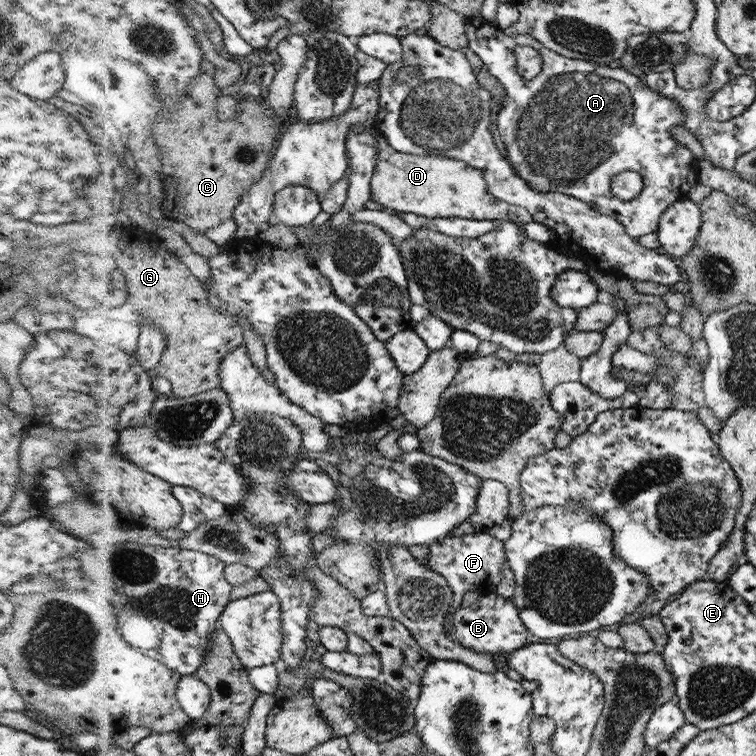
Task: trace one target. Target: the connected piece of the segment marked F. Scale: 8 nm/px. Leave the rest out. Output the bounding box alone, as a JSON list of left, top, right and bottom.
[427,533,506,611]

